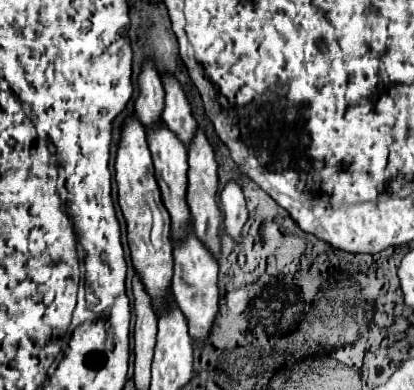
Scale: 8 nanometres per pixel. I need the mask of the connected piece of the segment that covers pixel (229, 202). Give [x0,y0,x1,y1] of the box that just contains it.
[221,183,247,243]

